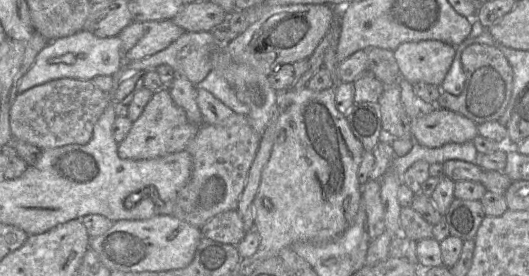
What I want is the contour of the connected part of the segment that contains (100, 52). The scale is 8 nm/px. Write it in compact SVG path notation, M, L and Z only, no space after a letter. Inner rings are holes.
M82 30L71 36L48 42L38 53L29 70L20 79L18 94L56 79L92 80L100 75L113 76L122 68L123 62L121 40L118 36L99 38L89 31Z

